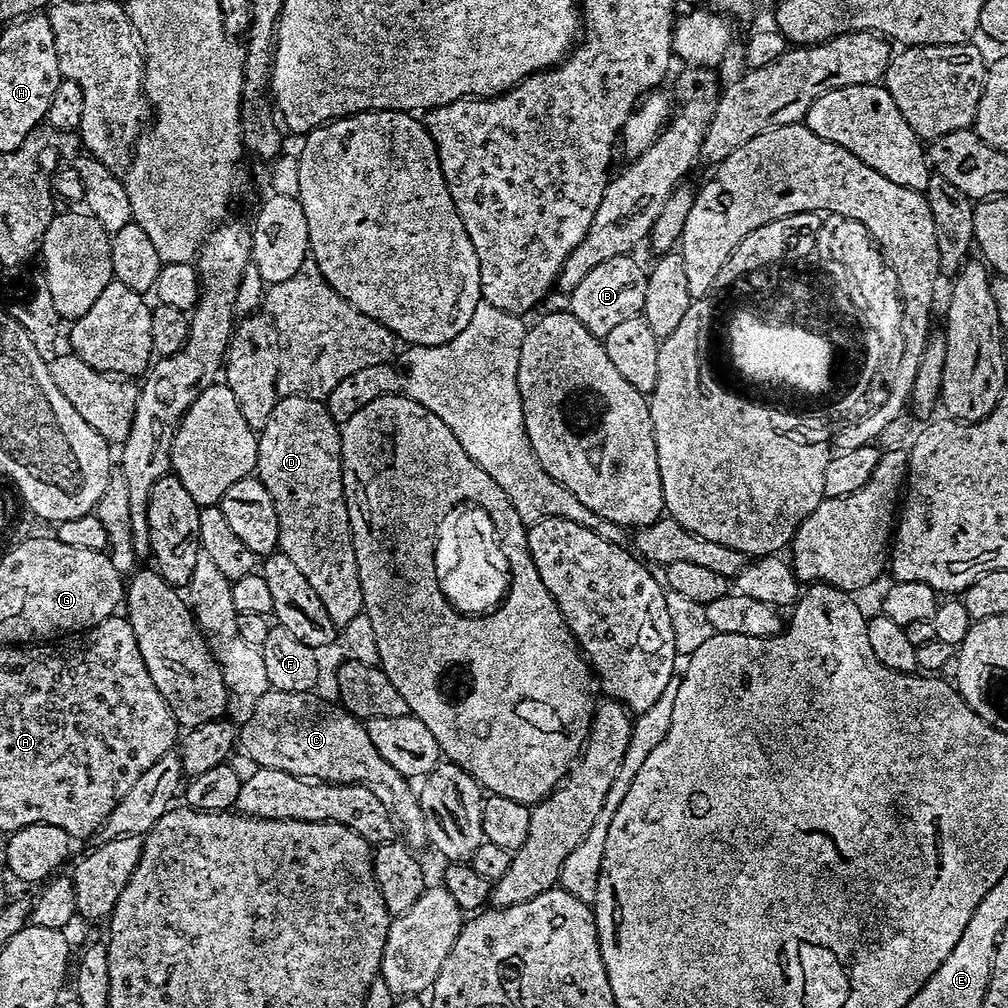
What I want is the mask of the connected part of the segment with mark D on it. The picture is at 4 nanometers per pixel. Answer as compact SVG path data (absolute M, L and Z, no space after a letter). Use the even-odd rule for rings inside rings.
M302 396L277 399L268 423L258 434L256 476L274 500L279 549L318 592L337 626L364 610L349 512L341 480L341 436L323 401Z

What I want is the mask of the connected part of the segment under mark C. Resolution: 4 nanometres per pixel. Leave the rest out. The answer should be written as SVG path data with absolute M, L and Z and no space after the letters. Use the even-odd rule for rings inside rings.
M269 690L254 706L250 720L239 729L238 744L242 752L254 758L262 768L270 770L286 770L286 774L300 776L304 780L315 780L326 784L365 784L368 789L381 800L402 837L403 843L409 849L420 850L427 845L428 834L427 821L423 808L420 805L420 797L412 790L409 777L400 776L382 754L370 742L370 734L367 727L343 706L327 704L322 697L316 696L315 691L310 692L277 692Z

